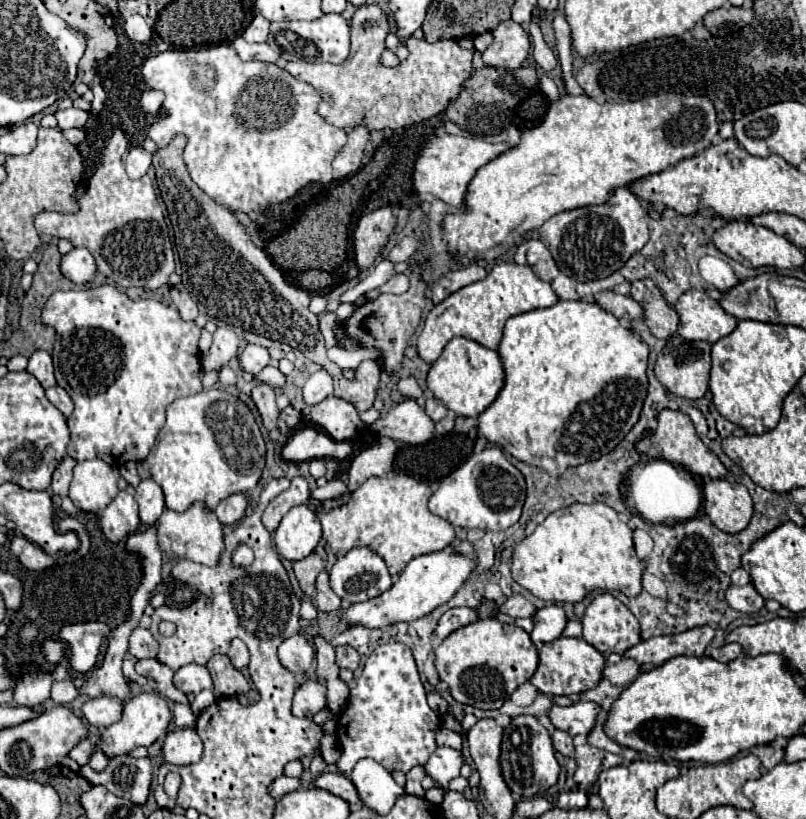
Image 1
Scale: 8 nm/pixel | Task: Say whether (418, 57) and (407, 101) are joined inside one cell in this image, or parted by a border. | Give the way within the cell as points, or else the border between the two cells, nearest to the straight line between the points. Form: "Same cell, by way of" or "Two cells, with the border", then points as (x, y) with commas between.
Same cell, by way of (406, 74)

